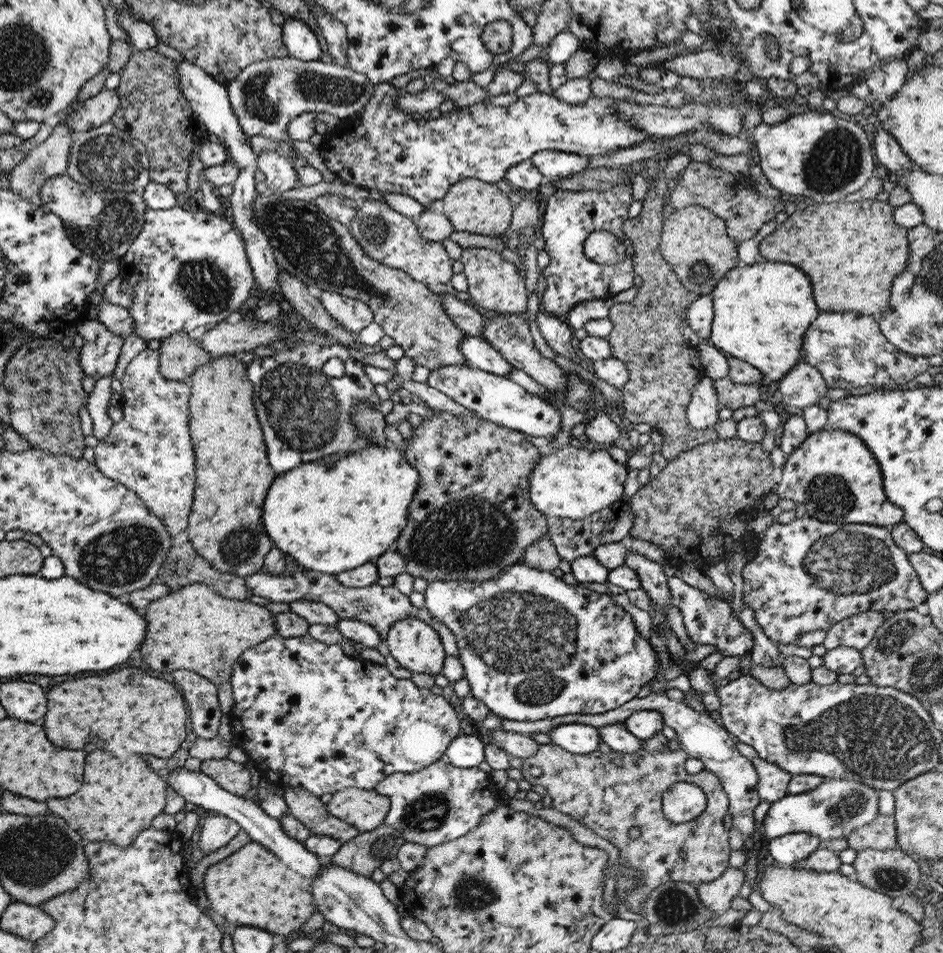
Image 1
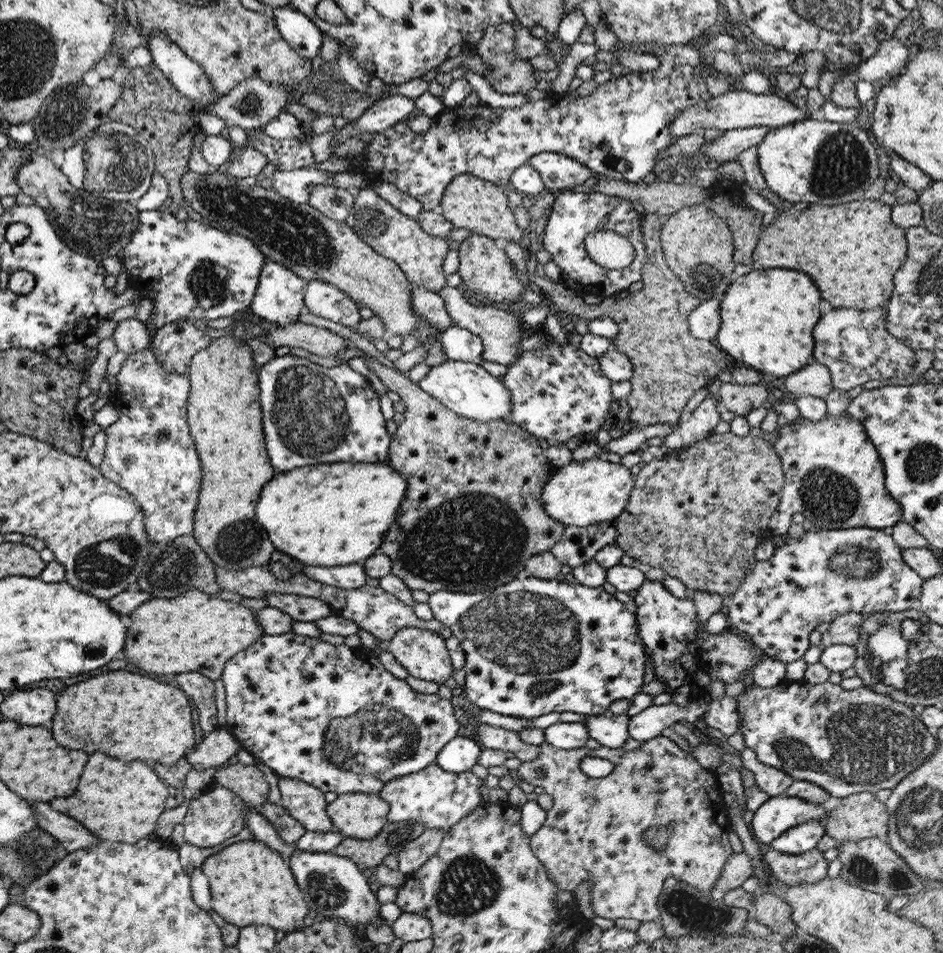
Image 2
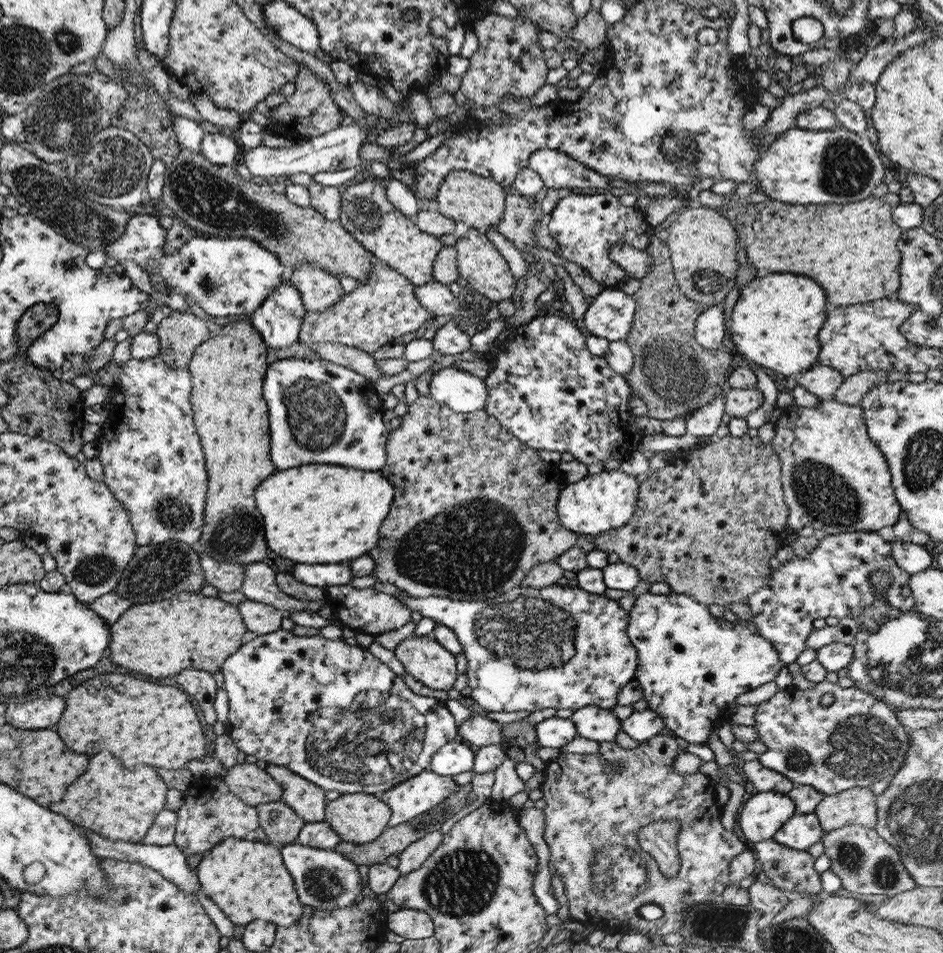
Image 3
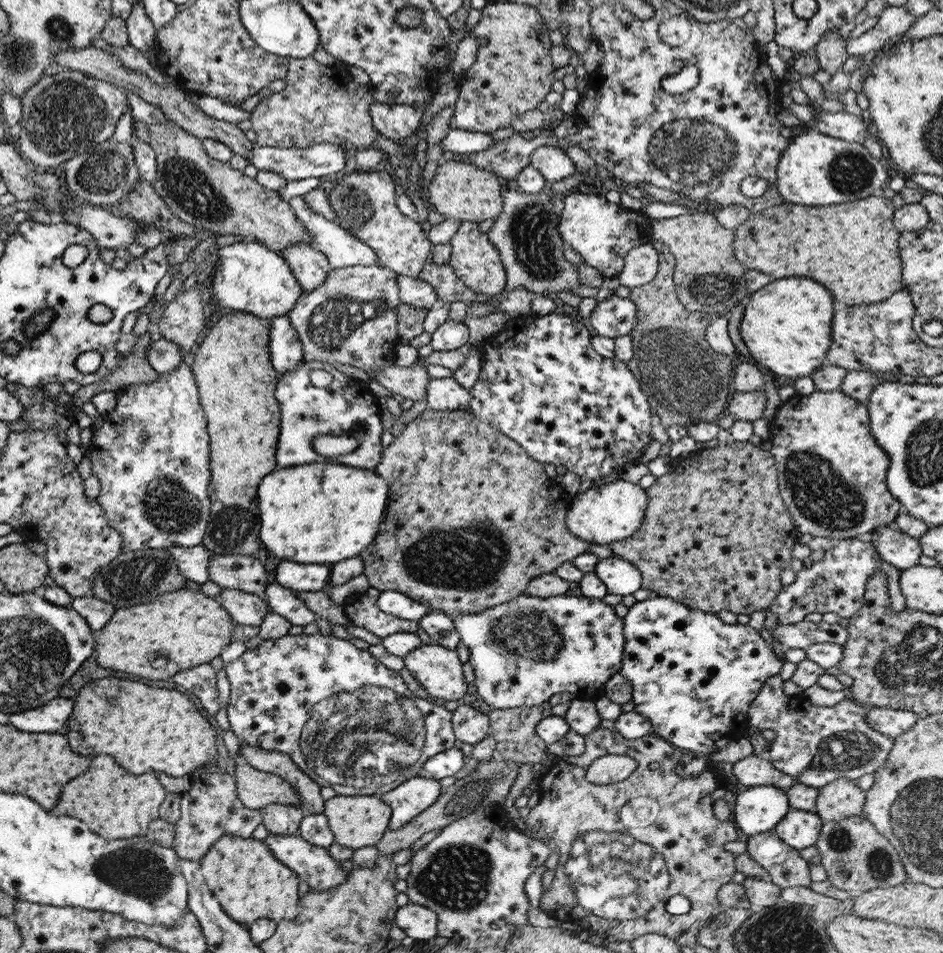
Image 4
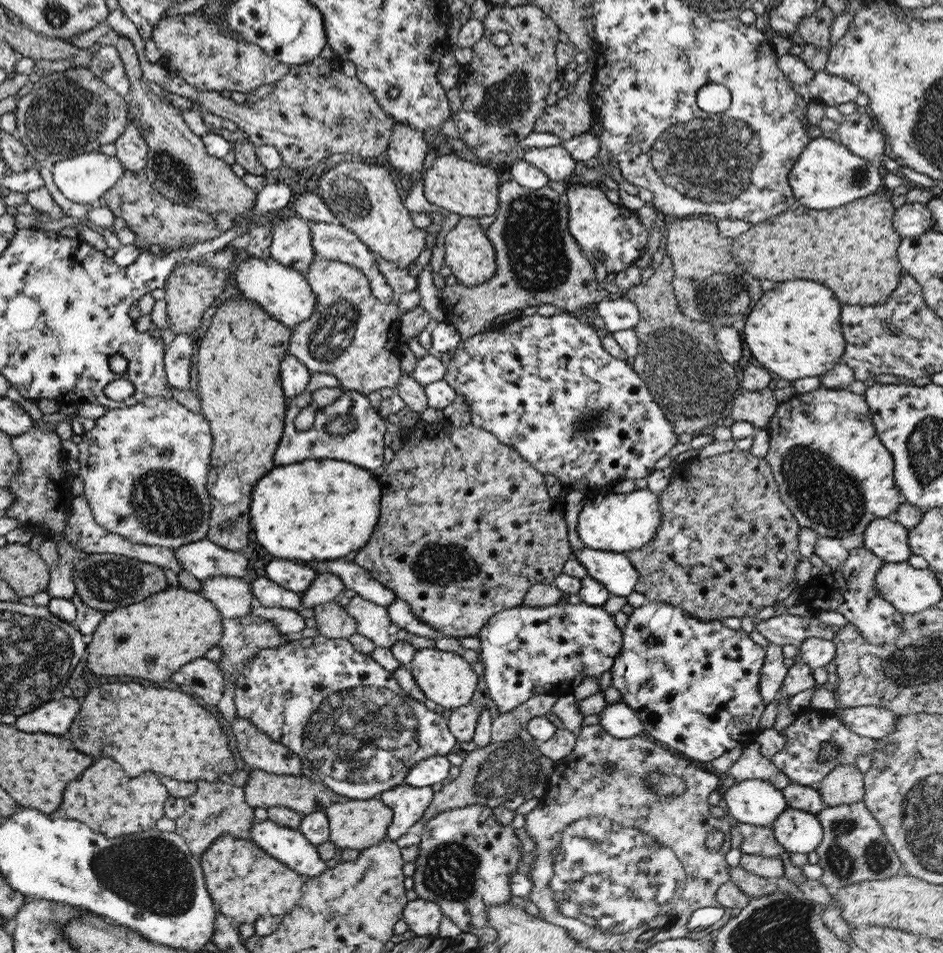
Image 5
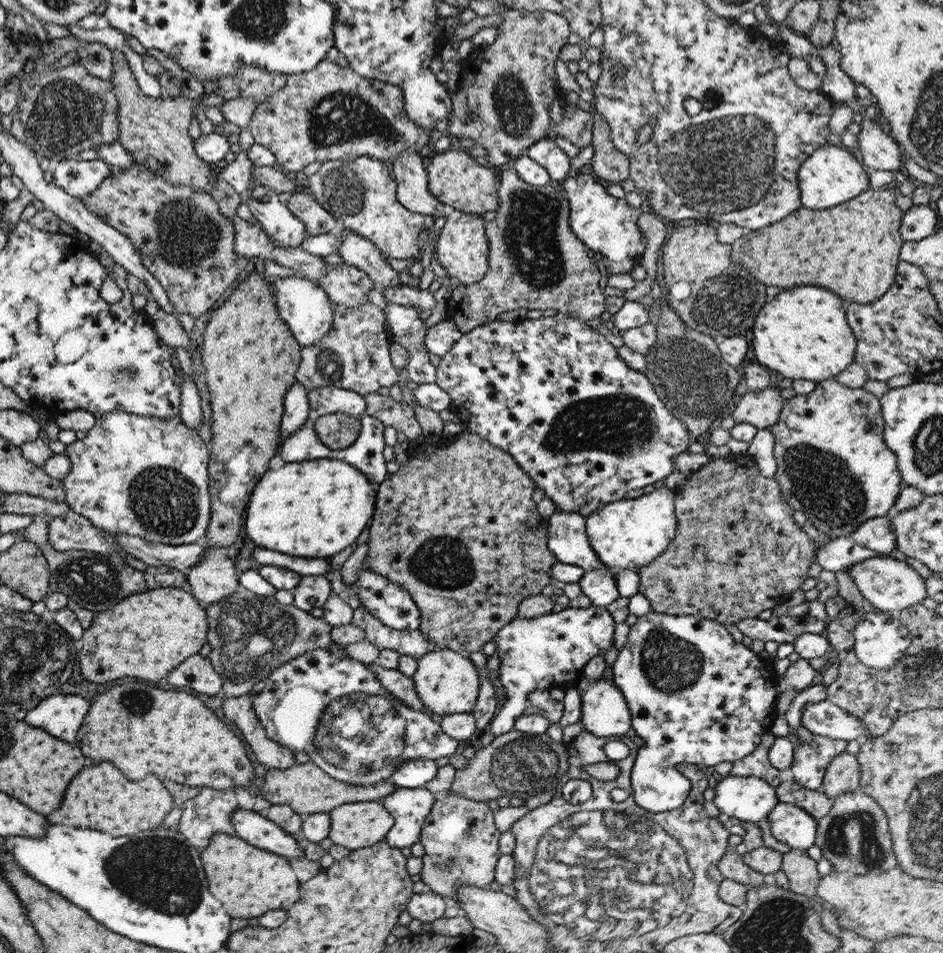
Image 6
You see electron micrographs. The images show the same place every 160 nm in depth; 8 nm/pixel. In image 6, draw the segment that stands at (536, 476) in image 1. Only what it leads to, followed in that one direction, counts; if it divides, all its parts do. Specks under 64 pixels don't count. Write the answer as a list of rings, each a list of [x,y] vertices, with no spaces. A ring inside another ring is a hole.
[[[665,486],[641,497],[616,500],[584,518],[584,534],[592,551],[608,568],[636,571],[647,566],[669,546],[677,529],[674,492]]]

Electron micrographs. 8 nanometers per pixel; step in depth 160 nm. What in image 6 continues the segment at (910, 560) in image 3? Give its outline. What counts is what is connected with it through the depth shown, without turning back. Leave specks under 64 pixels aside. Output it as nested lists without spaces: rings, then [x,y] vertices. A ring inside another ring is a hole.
[[[874,516],[865,520],[849,536],[859,546],[874,550],[880,556],[884,556],[890,550],[896,549],[895,534],[891,531],[891,523],[885,516]]]

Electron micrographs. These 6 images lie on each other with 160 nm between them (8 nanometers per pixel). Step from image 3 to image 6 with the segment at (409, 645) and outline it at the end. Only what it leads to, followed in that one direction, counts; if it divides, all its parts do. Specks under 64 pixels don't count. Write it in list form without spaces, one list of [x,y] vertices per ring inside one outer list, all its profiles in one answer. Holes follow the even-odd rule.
[[[436,649],[427,652],[416,662],[417,667],[411,676],[414,689],[423,703],[423,708],[441,715],[472,712],[480,686],[478,670],[463,653]]]

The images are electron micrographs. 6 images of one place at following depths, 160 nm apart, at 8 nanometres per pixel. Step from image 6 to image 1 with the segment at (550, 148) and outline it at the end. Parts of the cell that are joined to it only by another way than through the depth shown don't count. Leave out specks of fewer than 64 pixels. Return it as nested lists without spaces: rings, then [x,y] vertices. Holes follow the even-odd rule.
[[[551,150],[536,152],[529,159],[532,165],[549,181],[577,174],[588,165],[589,161],[586,156]]]

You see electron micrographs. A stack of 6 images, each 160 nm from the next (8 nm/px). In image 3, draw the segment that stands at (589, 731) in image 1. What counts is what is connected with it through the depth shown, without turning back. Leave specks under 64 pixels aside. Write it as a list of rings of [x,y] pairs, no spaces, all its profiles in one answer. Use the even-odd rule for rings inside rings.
[[[549,717],[534,726],[536,741],[541,747],[561,749],[572,738],[575,738],[576,730],[569,719]]]

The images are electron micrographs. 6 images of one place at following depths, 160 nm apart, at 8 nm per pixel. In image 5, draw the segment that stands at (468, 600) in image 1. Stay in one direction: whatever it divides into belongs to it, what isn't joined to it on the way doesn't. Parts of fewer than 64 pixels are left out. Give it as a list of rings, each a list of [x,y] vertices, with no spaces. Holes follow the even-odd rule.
[[[335,559],[330,561],[321,561],[320,563],[307,561],[309,568],[314,568],[317,573],[328,572],[341,579],[345,589],[353,590],[357,595],[362,596],[369,602],[385,607],[397,596],[388,588],[385,588],[377,580],[371,578],[371,575],[358,564]],[[574,599],[566,604],[520,604],[500,610],[481,627],[477,638],[487,694],[495,702],[498,714],[503,714],[536,694],[572,694],[582,678],[598,678],[602,672],[610,671],[621,648],[622,631],[602,606]]]

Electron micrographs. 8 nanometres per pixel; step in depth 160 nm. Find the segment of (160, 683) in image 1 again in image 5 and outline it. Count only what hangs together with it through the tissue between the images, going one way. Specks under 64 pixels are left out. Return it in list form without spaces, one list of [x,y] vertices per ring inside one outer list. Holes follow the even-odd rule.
[[[135,682],[95,686],[87,692],[79,714],[67,732],[79,752],[95,758],[101,756],[105,732],[105,756],[113,758],[127,778],[151,770],[183,782],[215,782],[227,779],[235,768],[219,723],[193,698],[177,690],[145,688]]]

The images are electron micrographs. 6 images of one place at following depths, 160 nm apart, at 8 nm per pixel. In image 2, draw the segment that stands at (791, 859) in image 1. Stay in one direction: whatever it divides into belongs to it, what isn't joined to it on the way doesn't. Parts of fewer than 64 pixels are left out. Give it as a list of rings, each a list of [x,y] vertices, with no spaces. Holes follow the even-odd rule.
[[[810,820],[788,828],[769,842],[767,848],[783,854],[801,854],[813,849],[823,835],[824,825]]]

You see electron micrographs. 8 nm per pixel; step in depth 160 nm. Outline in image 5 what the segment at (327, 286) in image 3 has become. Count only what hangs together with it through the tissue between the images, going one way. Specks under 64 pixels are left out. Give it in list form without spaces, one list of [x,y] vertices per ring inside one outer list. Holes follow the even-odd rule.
[[[278,216],[268,220],[271,240],[268,246],[270,258],[281,266],[304,274],[315,256],[310,243],[310,226],[297,216]]]

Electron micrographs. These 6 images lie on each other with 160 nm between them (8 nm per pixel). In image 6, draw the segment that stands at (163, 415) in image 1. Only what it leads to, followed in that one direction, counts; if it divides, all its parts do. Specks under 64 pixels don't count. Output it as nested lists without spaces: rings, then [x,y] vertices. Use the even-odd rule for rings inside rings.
[[[123,411],[107,413],[95,417],[86,435],[67,445],[62,454],[71,464],[60,480],[64,502],[97,530],[125,533],[169,546],[191,544],[205,534],[210,518],[209,452],[197,433],[181,423],[181,416],[161,421],[157,417],[129,415]]]

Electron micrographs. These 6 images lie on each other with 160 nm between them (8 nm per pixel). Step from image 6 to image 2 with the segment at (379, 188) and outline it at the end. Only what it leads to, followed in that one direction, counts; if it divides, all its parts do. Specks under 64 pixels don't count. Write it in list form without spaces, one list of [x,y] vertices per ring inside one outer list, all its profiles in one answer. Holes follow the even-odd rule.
[[[367,184],[354,193],[353,202],[352,210],[345,217],[344,223],[367,246],[392,260],[412,285],[435,293],[446,285],[443,279],[445,274],[441,269],[443,258],[448,250],[446,238],[434,237],[423,232],[415,219],[401,214],[386,200],[375,194]]]

